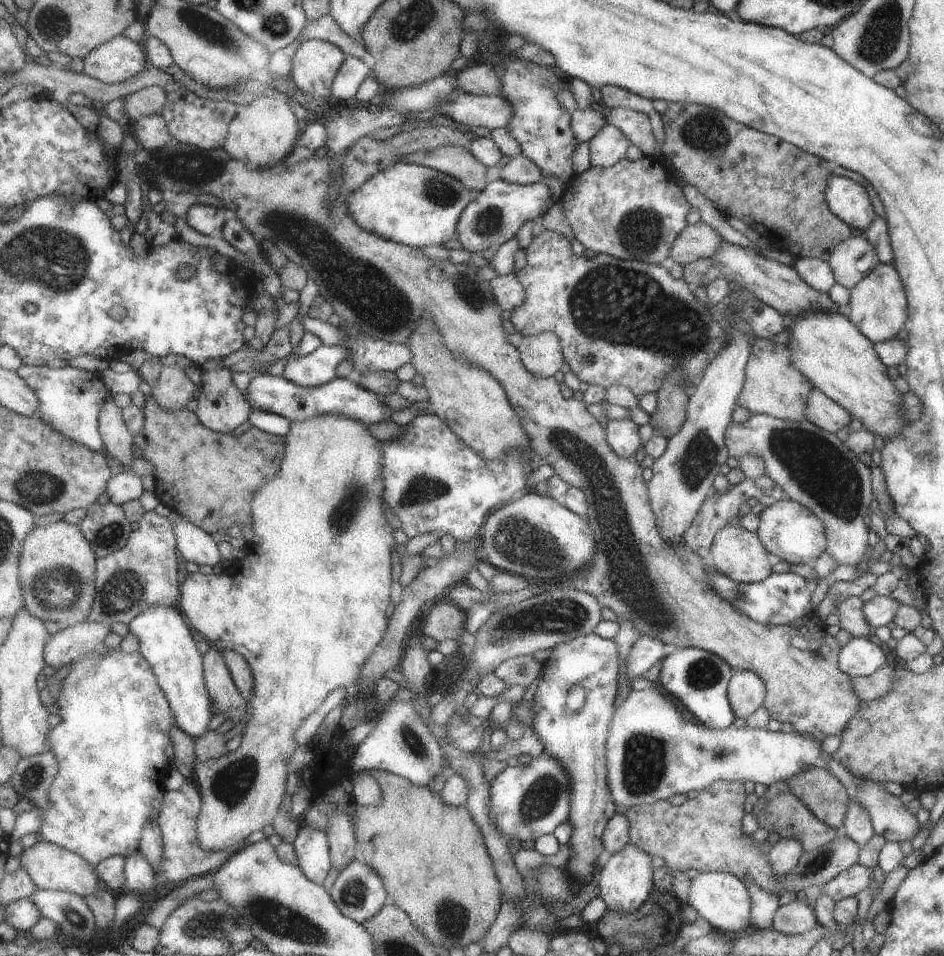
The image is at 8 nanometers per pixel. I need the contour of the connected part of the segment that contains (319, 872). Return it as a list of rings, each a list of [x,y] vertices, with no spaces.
[[[302,825],[294,846],[297,850],[297,865],[307,874],[307,878],[324,886],[333,867],[327,834],[323,830]]]

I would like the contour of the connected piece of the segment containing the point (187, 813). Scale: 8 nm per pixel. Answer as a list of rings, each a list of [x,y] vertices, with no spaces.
[[[185,781],[177,791],[167,791],[165,794],[165,806],[162,813],[159,814],[159,830],[163,845],[165,848],[165,860],[161,864],[161,874],[155,874],[157,885],[169,884],[171,882],[181,882],[187,878],[195,878],[195,876],[203,877],[203,874],[209,875],[218,870],[233,856],[242,850],[246,845],[267,840],[269,836],[261,831],[257,831],[249,837],[247,842],[241,842],[239,846],[233,848],[225,848],[225,850],[210,851],[198,839],[198,819],[202,813],[202,794],[197,782]]]

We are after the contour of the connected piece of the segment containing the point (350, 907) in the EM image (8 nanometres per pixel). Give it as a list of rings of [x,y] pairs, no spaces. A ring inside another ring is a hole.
[[[361,856],[346,866],[329,892],[339,910],[357,923],[373,918],[390,901],[383,878]]]

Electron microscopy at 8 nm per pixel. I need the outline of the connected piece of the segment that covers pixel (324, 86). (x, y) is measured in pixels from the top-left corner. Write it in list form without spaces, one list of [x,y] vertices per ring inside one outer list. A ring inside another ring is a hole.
[[[319,39],[306,40],[293,54],[291,78],[305,94],[329,98],[335,78],[347,61],[347,56],[334,43]]]

